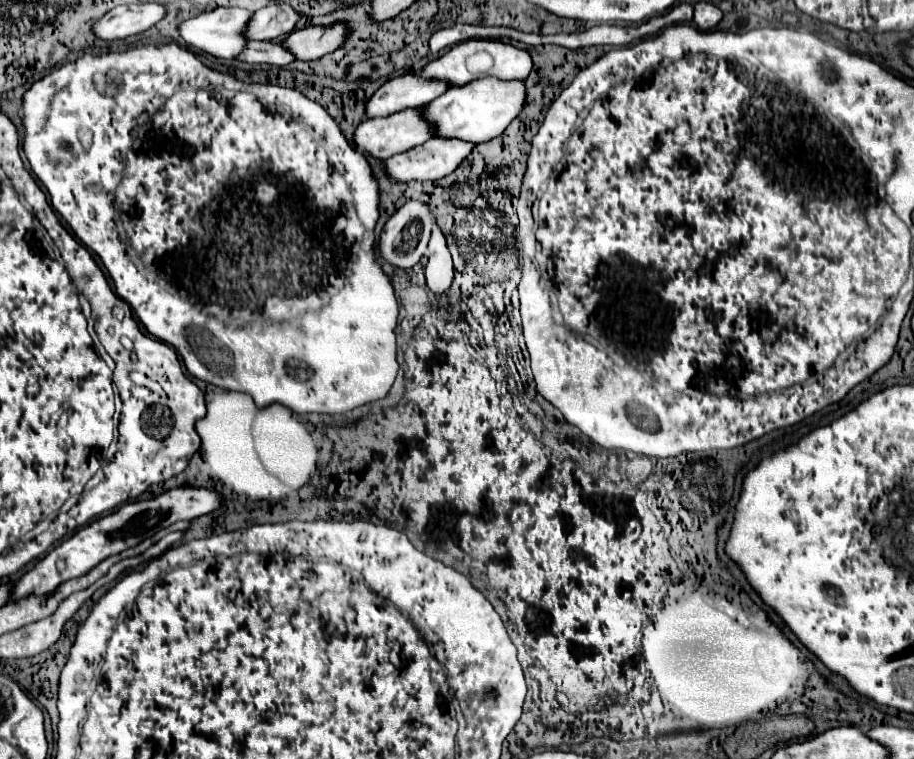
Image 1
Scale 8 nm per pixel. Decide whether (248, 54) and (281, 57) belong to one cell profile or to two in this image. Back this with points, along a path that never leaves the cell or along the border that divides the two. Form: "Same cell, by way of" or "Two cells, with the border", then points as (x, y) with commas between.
Same cell, by way of (265, 57)

